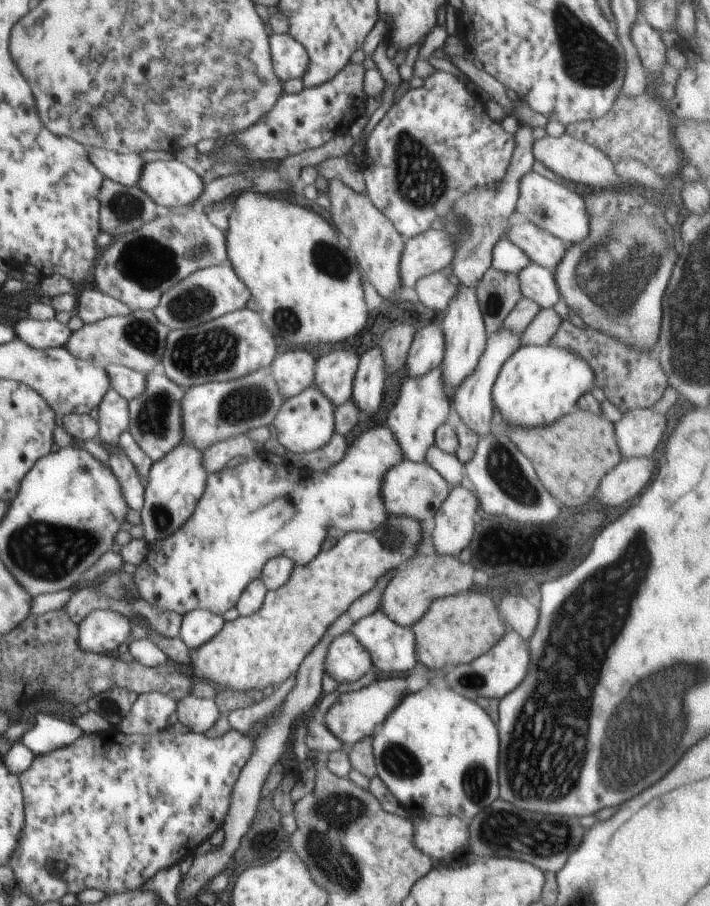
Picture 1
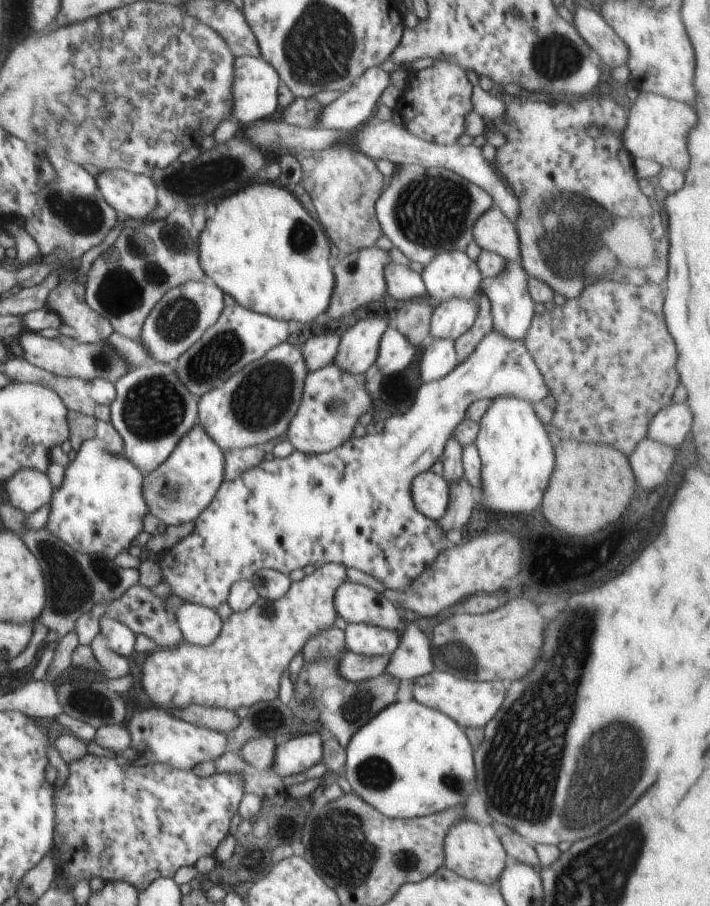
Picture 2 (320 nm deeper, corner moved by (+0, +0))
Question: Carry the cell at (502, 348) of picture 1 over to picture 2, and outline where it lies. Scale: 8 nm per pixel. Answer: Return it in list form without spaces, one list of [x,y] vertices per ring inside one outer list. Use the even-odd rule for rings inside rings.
[[[521,259],[506,261],[503,271],[495,277],[483,278],[480,291],[490,301],[493,328],[514,340],[523,340],[534,316],[534,301],[528,290],[529,274],[524,270]]]

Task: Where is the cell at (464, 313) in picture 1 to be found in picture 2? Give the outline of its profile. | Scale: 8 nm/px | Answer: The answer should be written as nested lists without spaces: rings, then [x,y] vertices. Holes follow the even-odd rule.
[[[440,251],[424,265],[421,273],[427,293],[436,300],[452,297],[471,299],[480,292],[481,272],[466,251]]]

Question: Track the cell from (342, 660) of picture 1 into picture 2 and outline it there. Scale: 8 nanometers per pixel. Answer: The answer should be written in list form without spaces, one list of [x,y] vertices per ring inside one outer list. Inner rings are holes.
[[[360,622],[348,623],[345,646],[348,651],[367,657],[391,655],[399,645],[397,630]]]

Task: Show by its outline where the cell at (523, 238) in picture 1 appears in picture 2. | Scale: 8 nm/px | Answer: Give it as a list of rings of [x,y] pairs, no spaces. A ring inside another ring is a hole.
[[[494,204],[474,223],[473,240],[481,250],[489,250],[506,261],[520,259],[516,225]]]

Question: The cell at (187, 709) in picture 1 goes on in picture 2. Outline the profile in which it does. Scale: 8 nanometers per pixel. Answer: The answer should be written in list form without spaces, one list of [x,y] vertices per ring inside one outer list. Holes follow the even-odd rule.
[[[132,708],[129,718],[129,733],[132,746],[139,750],[142,758],[151,759],[158,764],[170,765],[170,768],[190,771],[196,764],[218,760],[227,752],[227,735],[211,728],[195,727],[178,715],[171,715],[166,710],[138,710]]]

